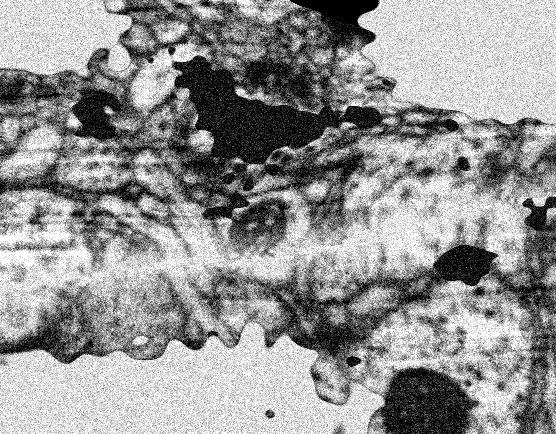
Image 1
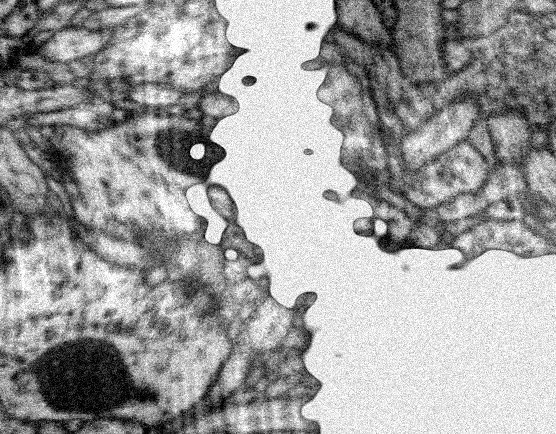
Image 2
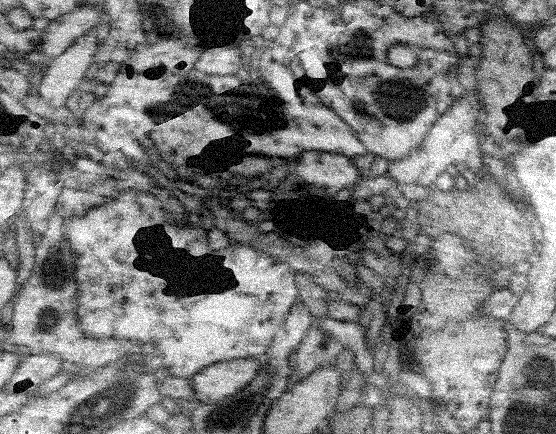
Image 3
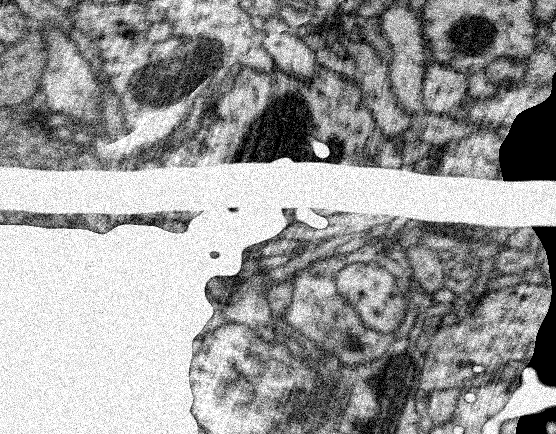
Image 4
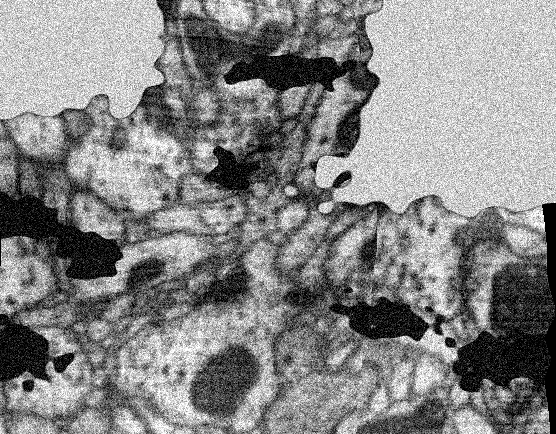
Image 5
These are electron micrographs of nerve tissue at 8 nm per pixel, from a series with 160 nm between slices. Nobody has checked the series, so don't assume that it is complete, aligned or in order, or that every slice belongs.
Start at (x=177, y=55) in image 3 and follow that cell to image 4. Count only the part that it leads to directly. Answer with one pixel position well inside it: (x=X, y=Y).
(x=290, y=52)

